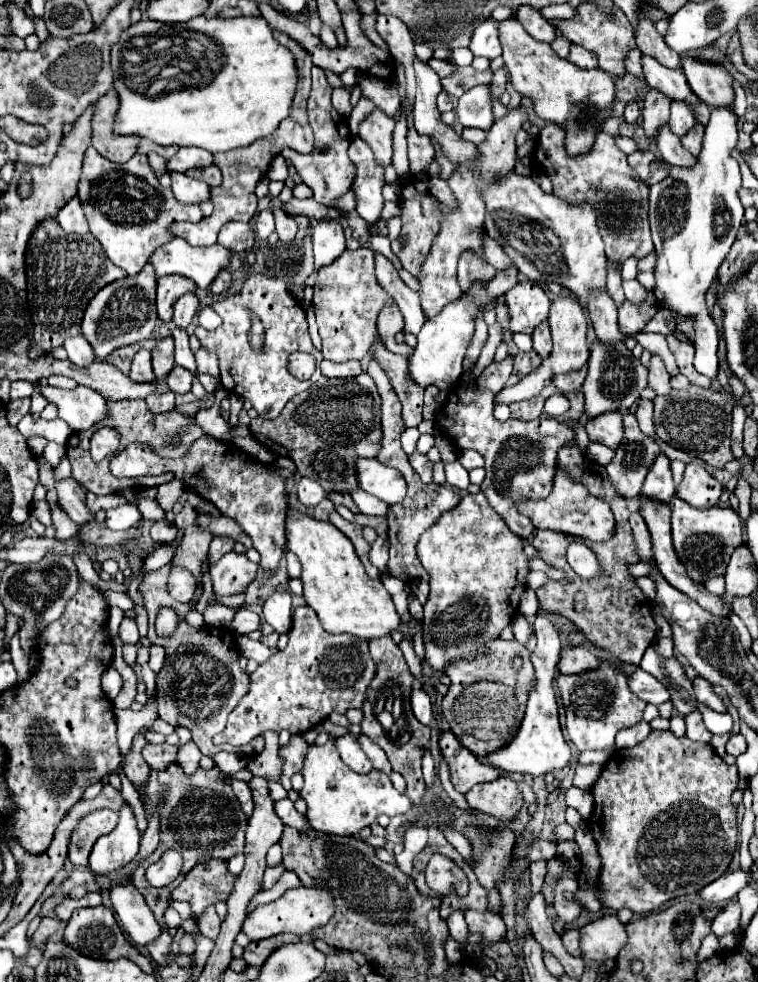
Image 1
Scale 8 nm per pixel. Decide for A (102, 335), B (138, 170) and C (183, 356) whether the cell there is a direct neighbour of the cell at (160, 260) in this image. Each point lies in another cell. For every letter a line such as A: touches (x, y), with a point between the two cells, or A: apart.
A: touches (153, 269)
B: touches (158, 247)
C: apart

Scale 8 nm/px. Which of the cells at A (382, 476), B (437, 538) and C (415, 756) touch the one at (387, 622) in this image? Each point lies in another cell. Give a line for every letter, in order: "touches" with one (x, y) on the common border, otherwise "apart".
A: apart
B: apart
C: touches (379, 636)

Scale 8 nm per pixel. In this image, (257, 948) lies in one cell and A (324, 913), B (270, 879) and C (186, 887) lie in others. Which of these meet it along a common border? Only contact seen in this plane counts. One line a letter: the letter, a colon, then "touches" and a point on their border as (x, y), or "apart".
A: touches (276, 934)
B: apart
C: apart

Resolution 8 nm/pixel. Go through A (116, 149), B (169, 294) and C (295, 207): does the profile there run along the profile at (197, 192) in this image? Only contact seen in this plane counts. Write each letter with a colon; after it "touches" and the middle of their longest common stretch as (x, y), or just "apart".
A: apart
B: apart
C: apart

